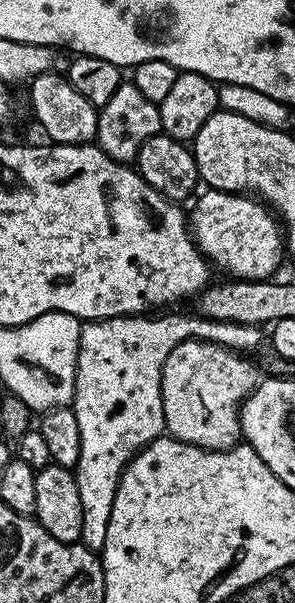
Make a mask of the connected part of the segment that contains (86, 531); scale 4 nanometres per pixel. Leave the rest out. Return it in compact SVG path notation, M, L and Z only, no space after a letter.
M158 313L153 317L125 315L115 319L95 319L87 322L80 333L72 404L76 421L79 424L80 455L72 472L78 485L82 504L80 541L95 553L101 552L104 538L107 536L112 502L115 501L116 489L119 487L119 477L122 476L123 469L142 448L165 432L166 422L164 421L164 405L160 397L160 377L164 369L164 361L168 361L168 353L172 353L172 349L176 349L176 345L180 345L185 339L220 341L222 346L239 353L252 353L250 351L264 343L263 328L256 325L204 319L197 313L166 314L170 313Z

